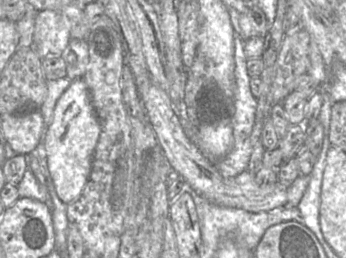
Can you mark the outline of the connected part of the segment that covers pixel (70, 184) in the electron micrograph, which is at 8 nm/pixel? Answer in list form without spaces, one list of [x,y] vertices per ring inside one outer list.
[[[82,77],[73,80],[56,102],[51,123],[43,136],[45,160],[58,198],[70,204],[81,195],[88,180],[93,153],[100,135],[100,123]]]

